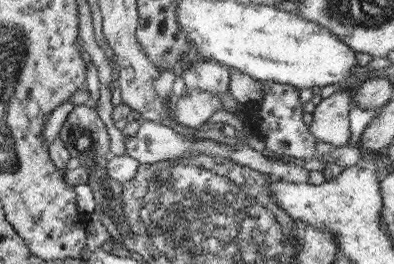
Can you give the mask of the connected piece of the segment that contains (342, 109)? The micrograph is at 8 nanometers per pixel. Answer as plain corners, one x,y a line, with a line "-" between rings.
335,89
314,107
310,127
307,127
308,132
316,141
328,143
336,149
345,146
350,137
350,108
350,92

